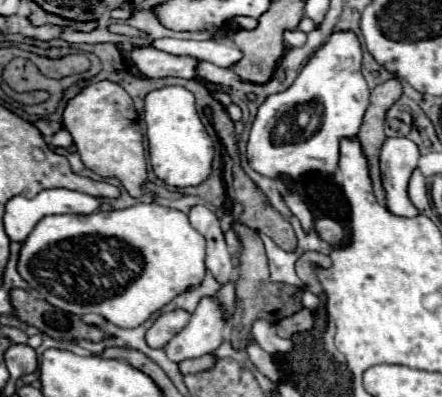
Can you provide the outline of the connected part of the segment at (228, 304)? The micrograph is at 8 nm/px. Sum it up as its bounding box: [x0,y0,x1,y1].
[217,283,235,319]

